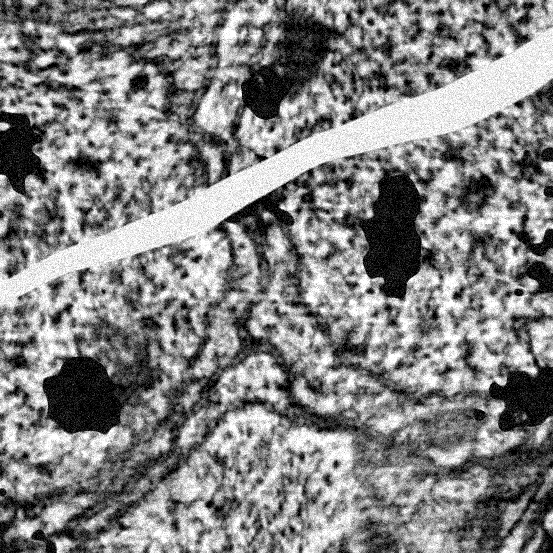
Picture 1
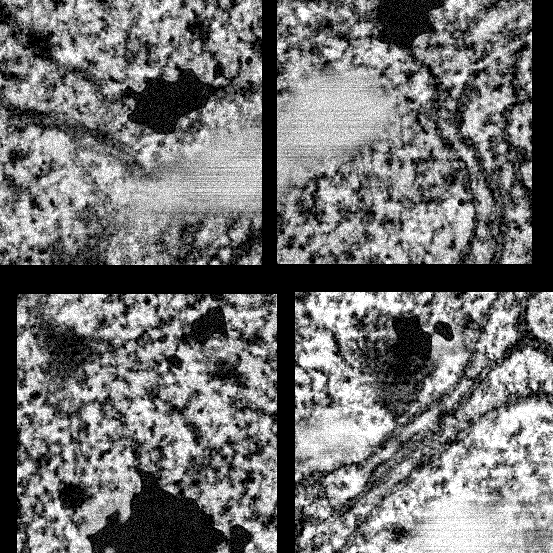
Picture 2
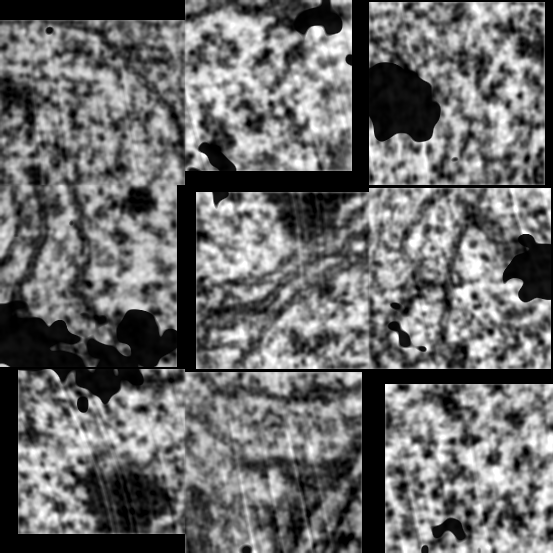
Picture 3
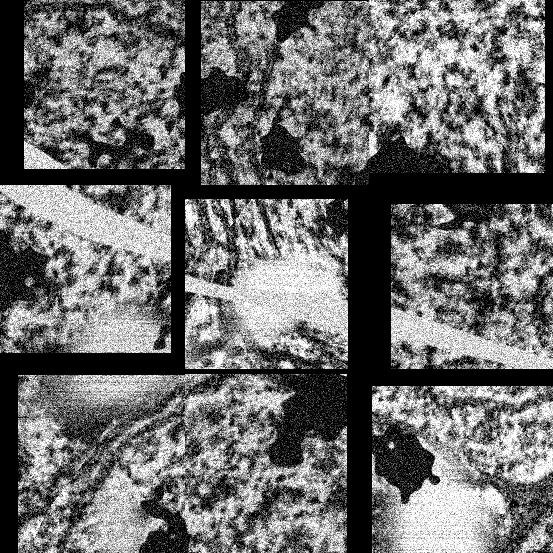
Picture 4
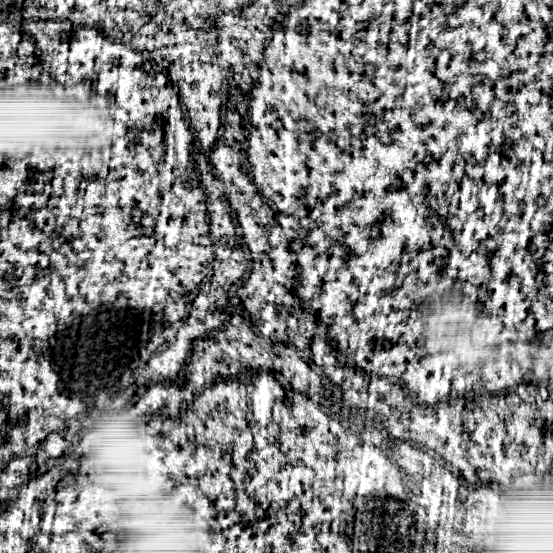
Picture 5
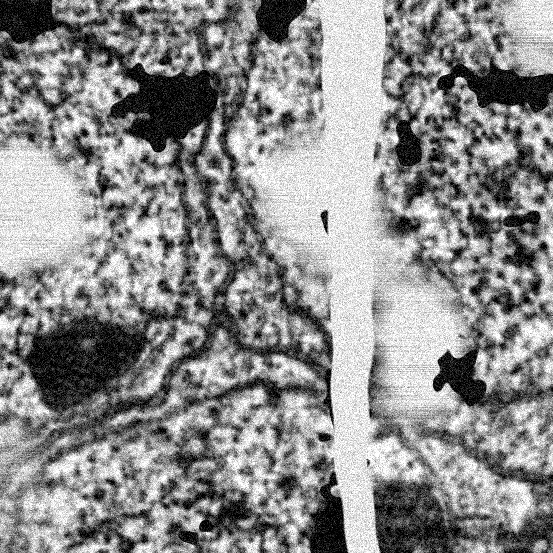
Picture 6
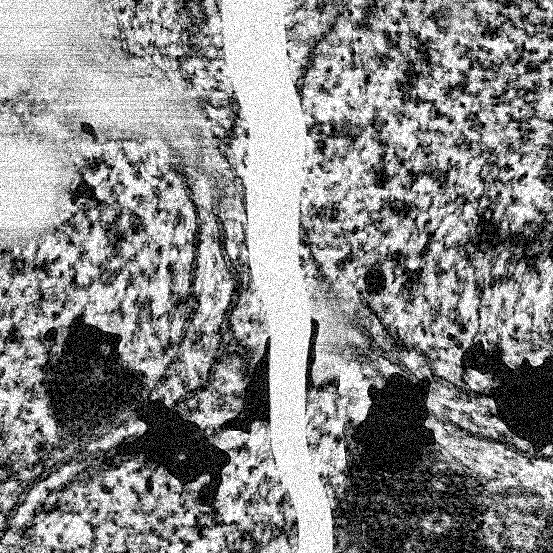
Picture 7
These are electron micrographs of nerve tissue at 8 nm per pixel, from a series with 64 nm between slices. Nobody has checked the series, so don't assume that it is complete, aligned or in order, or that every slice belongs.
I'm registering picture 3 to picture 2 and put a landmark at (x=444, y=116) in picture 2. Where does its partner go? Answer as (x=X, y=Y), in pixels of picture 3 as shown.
(x=369, y=324)

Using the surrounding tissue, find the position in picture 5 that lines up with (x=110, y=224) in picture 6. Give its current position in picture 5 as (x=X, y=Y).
(x=126, y=225)

